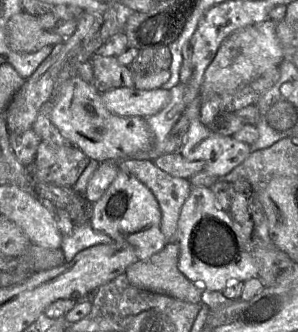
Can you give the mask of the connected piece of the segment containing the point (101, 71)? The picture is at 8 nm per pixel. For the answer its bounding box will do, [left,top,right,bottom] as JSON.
[91,55,135,94]

